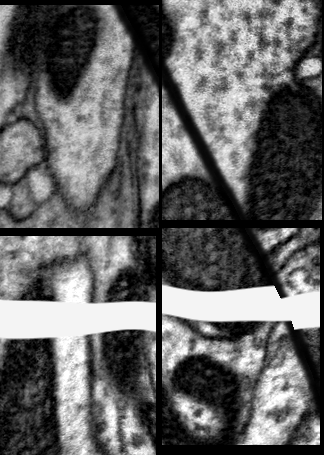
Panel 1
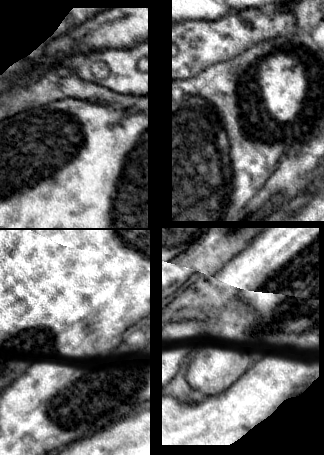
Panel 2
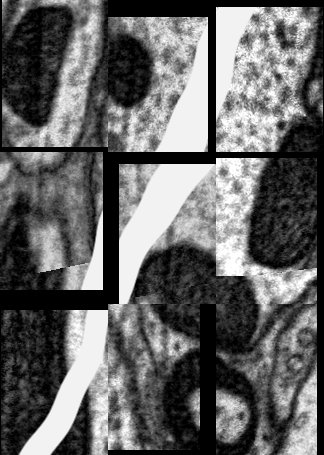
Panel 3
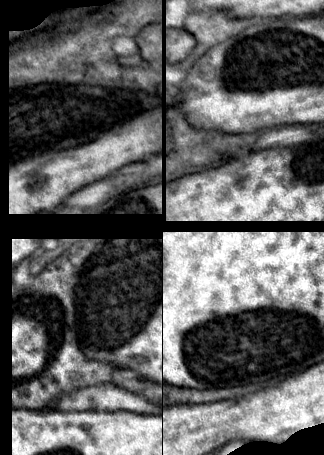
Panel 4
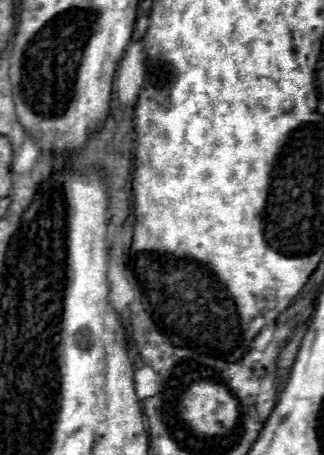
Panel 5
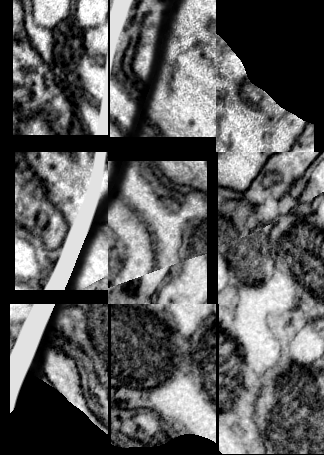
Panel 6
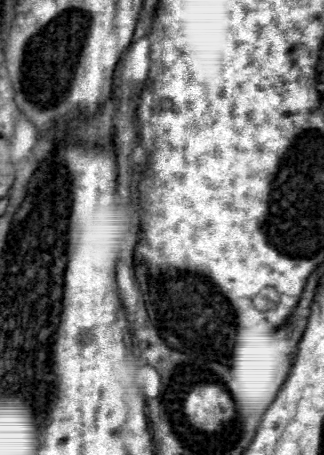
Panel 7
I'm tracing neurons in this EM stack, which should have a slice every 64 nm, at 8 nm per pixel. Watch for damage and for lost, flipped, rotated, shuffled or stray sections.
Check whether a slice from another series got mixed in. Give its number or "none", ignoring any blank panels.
6

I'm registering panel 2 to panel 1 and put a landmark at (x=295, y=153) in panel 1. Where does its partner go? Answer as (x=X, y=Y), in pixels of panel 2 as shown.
(x=8, y=154)

